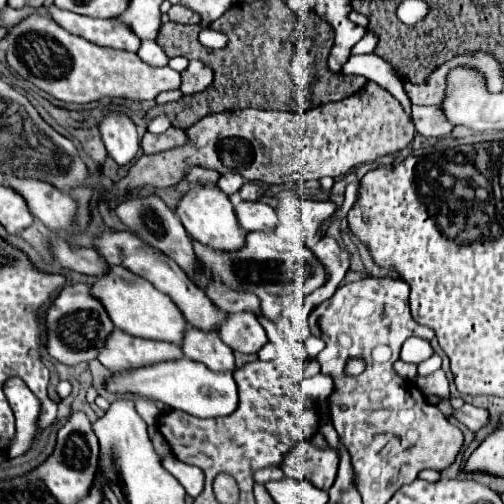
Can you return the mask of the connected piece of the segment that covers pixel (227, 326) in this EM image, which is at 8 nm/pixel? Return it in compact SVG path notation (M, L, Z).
M250 312L230 314L218 334L224 344L244 354L256 354L268 342L264 328Z

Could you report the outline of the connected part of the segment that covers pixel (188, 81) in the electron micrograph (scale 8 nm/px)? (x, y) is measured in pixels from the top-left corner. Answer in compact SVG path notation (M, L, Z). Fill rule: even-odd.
M190 60L188 68L182 70L180 76L182 76L182 84L180 84L182 94L202 92L212 82L212 70L198 60Z

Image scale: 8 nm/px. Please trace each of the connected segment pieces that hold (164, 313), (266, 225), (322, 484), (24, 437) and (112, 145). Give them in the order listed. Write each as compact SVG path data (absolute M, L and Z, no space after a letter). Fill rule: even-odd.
M112 266L106 276L96 280L94 296L104 304L110 320L122 332L132 334L132 336L140 336L140 338L172 342L176 346L182 344L188 322L184 320L178 306L166 294L156 290L148 280L132 274L128 268Z
M240 202L236 206L236 216L240 226L246 232L256 232L256 230L274 230L278 218L276 212L262 202Z
M304 440L286 456L280 468L286 476L290 476L290 470L294 470L294 478L306 480L316 488L328 490L336 478L338 460L340 458L336 452L318 450L312 446L310 440Z
M16 378L16 438L5 455L15 458L30 448L30 440L36 432L36 420L40 412L40 400L30 392L30 388Z
M106 112L100 120L100 134L108 154L122 166L136 158L140 150L140 140L136 134L136 124L122 112Z

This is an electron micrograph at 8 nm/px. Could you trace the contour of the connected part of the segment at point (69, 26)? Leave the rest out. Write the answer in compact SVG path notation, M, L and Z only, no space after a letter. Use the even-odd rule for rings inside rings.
M54 4L48 6L52 18L66 30L70 30L72 34L86 38L98 46L112 46L112 48L120 48L120 50L130 50L136 52L140 46L138 36L134 36L134 30L118 20L118 18L110 18L110 20L90 20L88 16L80 16L68 10L60 10Z

